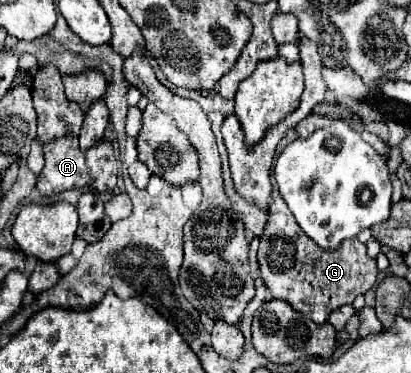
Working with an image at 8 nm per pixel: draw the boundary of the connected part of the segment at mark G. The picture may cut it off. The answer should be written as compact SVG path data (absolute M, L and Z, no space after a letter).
M277 198L269 206L269 222L257 250L259 268L265 284L275 298L287 300L297 312L307 314L317 324L325 324L329 314L343 304L351 304L359 294L365 294L377 282L375 258L367 256L365 244L357 238L345 240L335 252L325 252L301 232L287 204Z

